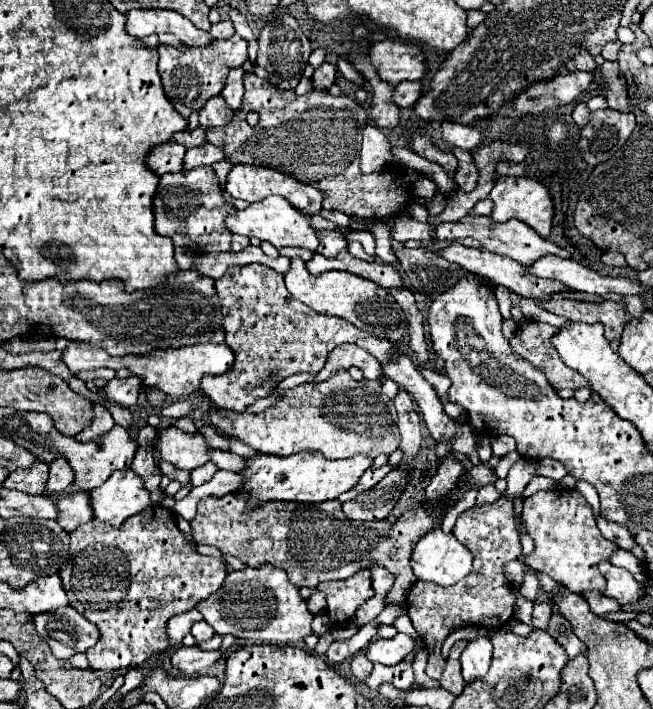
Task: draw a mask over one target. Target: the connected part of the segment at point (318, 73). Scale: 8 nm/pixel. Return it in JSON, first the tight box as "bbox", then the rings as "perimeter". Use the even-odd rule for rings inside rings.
{"bbox":[312,62,336,90],"perimeter":[[[324,62],[322,66],[318,66],[318,68],[314,70],[314,76],[312,76],[314,88],[318,88],[318,90],[328,90],[328,88],[334,84],[334,80],[336,80],[336,66]]]}

